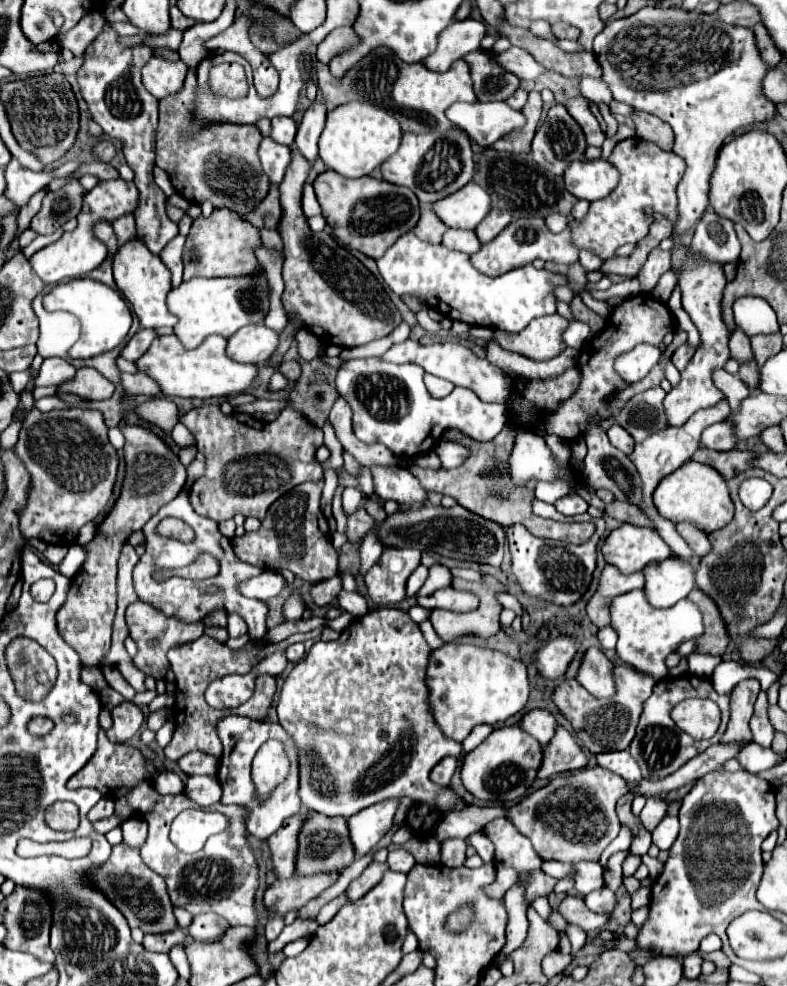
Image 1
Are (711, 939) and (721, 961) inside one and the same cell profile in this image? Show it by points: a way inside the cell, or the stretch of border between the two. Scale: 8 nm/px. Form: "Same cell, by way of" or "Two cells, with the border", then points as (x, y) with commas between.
Two cells, with the border (700, 952), (711, 953), (722, 949)

